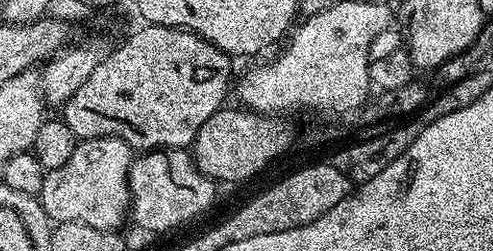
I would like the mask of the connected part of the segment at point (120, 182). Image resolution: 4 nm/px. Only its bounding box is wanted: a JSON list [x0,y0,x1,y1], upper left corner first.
[38,137,133,230]

